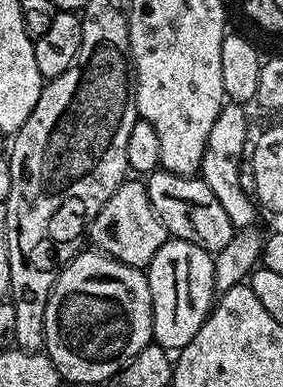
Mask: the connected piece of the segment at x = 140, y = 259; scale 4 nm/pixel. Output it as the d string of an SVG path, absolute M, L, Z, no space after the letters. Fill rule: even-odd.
M137 178L126 179L125 183L107 198L103 210L89 221L87 240L98 252L117 260L120 264L130 264L132 268L144 269L155 258L158 250L165 245L167 233L163 222L151 206L148 187Z

